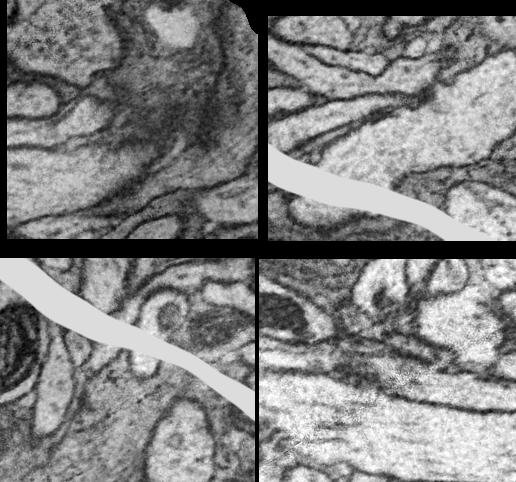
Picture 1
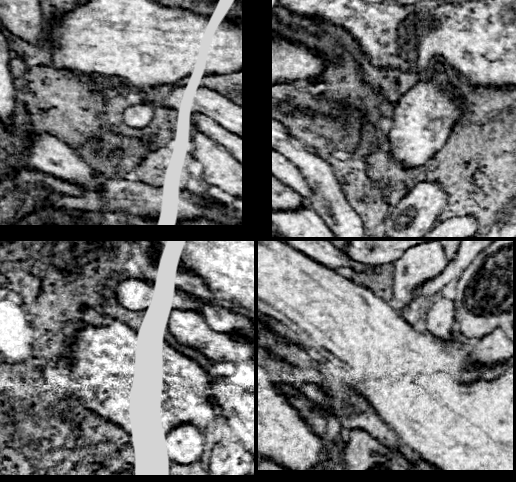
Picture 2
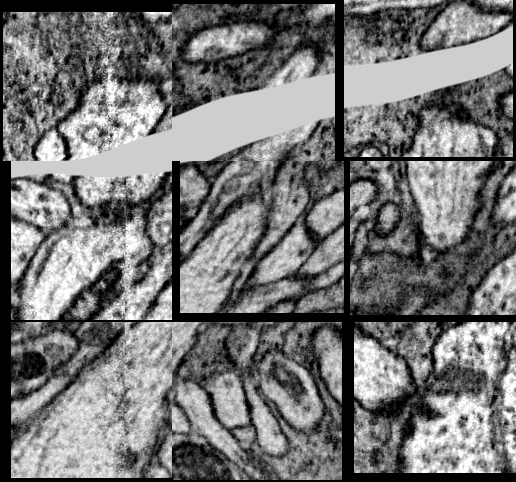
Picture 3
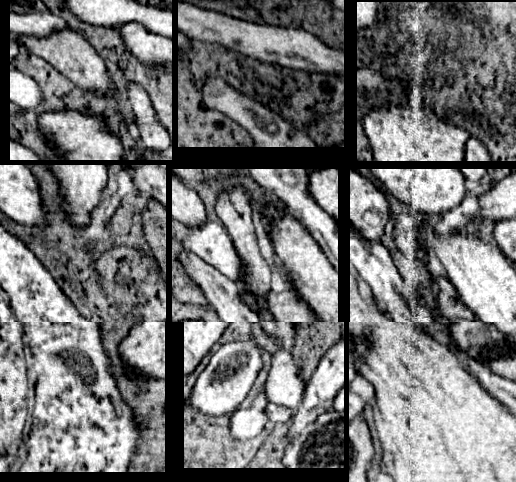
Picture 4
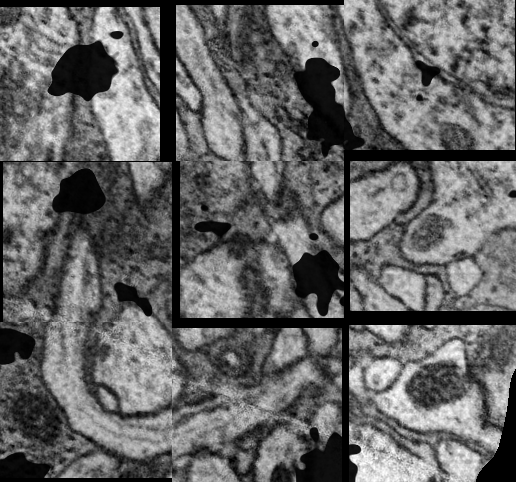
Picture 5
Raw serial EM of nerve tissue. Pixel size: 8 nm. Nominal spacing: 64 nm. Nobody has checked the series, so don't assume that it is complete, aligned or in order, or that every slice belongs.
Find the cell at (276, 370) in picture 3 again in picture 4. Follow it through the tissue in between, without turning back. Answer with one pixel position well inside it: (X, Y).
(223, 384)

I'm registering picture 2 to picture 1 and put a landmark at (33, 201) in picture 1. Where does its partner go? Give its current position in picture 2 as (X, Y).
(236, 248)

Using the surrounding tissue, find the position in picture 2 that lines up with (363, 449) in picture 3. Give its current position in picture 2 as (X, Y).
(480, 143)

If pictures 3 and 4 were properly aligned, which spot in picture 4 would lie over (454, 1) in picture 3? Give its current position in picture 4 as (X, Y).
(63, 19)

